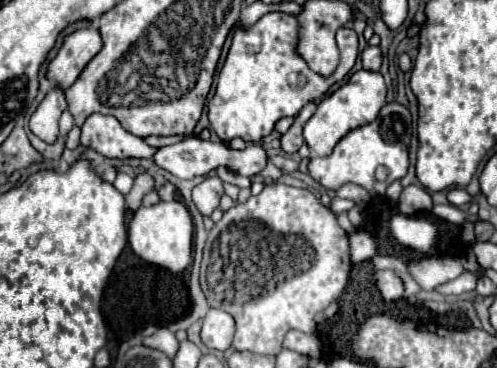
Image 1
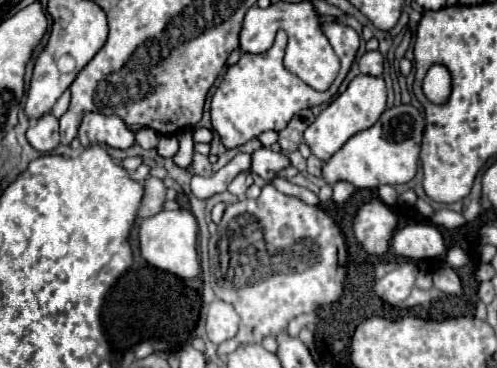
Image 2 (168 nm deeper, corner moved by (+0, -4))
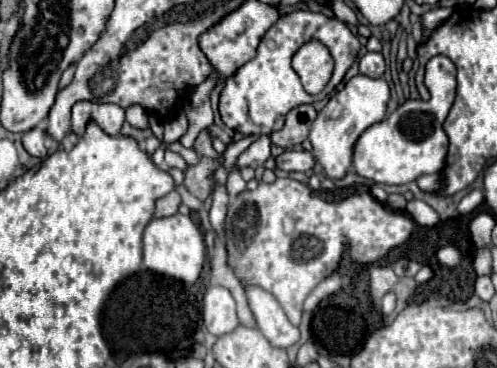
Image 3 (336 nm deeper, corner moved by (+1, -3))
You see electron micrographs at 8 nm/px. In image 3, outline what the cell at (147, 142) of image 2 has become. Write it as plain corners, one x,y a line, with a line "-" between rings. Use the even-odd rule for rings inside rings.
130,105
130,109
126,109
126,121
132,127
140,127
140,129
148,127
148,115
140,105

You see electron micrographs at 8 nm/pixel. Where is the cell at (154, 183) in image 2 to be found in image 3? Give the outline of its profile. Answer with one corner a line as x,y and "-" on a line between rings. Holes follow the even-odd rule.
176,191
168,193
166,197
162,197
162,199
156,201
156,213
154,213
154,217
172,217
172,215
176,215
180,203
182,201
180,201
180,195

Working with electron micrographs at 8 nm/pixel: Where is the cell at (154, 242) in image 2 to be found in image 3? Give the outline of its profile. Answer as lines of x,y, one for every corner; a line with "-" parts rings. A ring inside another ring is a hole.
174,215
164,219
152,219
144,229
144,267
152,273
178,279
182,283
194,283
200,277
206,257
206,245
200,229
186,215

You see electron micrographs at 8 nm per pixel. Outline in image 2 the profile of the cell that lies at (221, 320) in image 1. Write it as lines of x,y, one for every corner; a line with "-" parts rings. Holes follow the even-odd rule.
215,300
207,314
207,336
213,344
221,344
237,334
239,316
231,304

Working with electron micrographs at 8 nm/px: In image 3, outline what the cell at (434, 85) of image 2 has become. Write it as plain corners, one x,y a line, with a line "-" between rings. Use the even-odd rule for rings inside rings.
444,55
433,57
425,67
424,83
430,93
428,101
408,99
388,119
368,127
360,135
354,147
354,161
352,161
358,175
372,179
374,183
404,185
416,181
420,175
442,171
448,149
448,137
442,125
456,95
454,63

